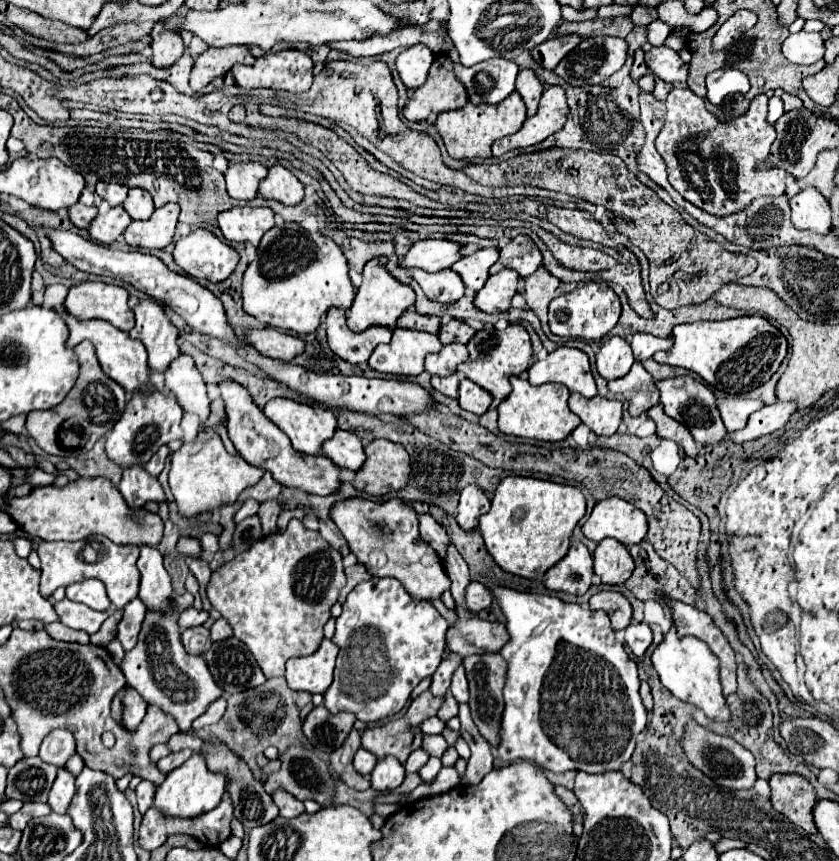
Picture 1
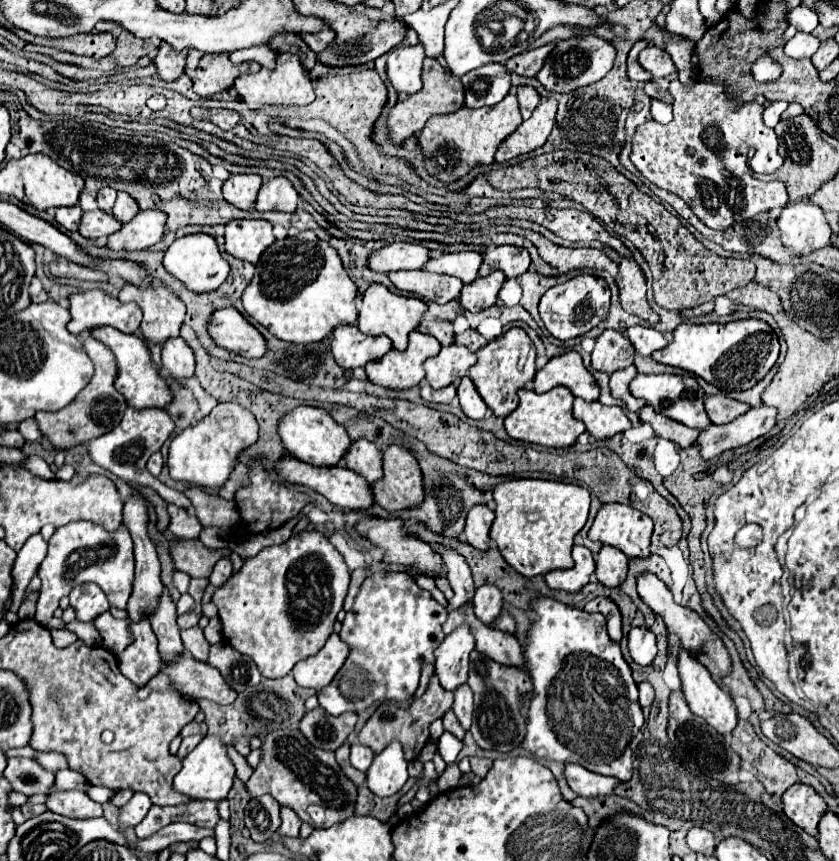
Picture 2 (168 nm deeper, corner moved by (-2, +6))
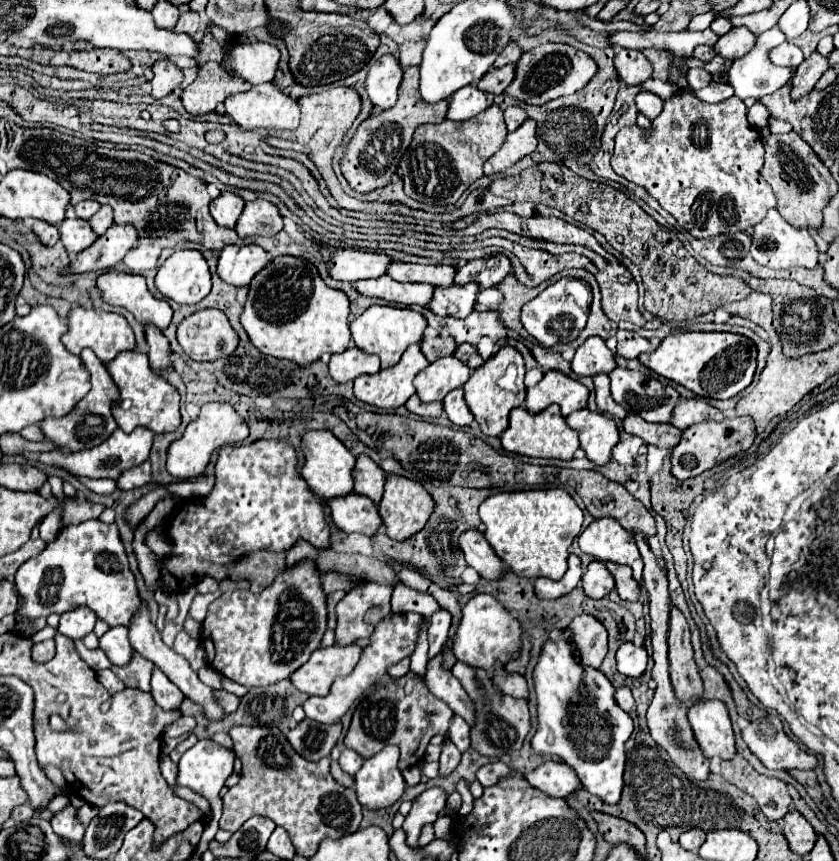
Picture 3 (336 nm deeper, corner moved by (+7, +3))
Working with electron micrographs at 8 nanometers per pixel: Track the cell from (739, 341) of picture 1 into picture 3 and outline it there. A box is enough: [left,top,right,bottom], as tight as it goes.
[638,333,756,399]

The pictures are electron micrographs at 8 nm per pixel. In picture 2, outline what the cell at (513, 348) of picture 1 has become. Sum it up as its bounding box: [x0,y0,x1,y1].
[469,326,537,418]

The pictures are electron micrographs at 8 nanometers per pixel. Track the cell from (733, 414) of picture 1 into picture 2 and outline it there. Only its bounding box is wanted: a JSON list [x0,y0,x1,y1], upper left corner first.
[705,396,749,424]

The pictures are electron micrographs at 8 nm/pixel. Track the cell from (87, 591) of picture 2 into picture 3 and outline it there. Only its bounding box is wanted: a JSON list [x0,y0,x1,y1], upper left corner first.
[58,607,96,639]

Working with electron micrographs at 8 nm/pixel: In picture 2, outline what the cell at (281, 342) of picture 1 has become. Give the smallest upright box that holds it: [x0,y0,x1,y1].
[209,306,269,358]

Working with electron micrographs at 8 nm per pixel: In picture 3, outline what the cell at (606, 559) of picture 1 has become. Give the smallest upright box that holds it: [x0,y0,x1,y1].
[582,561,614,599]

